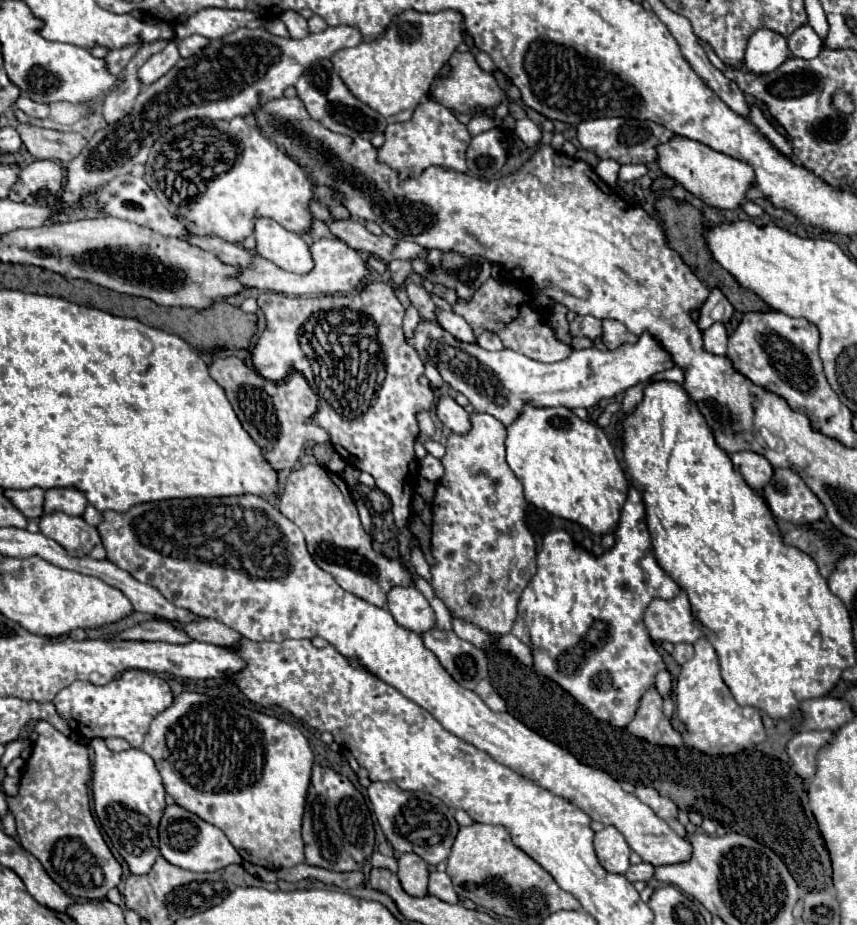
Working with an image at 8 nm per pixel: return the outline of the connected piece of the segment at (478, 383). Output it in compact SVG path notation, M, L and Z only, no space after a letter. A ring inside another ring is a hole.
M421 320L413 336L405 340L411 348L417 350L423 362L427 362L427 358L433 362L435 358L443 382L465 394L475 412L491 414L505 426L509 426L519 416L523 404L565 406L569 410L591 408L603 398L613 398L639 382L647 382L657 372L673 368L671 356L647 332L635 344L625 344L617 350L603 352L599 348L573 350L569 358L555 364L531 360L525 354L509 348L489 352L479 344L465 344L445 332L445 328L441 328L435 320Z

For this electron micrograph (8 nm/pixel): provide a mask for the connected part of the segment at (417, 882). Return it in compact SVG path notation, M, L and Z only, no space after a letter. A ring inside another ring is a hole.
M401 854L397 876L399 876L407 894L427 896L429 870L427 870L425 860L421 860L417 854Z

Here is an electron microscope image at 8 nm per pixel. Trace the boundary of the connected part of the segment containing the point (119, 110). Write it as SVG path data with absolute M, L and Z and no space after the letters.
M155 42L155 44L145 44L143 48L139 48L139 52L131 58L131 62L127 64L127 68L121 74L121 84L117 88L113 88L113 92L109 92L103 100L103 116L107 120L107 124L113 124L117 120L121 120L125 114L131 112L135 98L139 94L141 88L141 80L137 80L137 72L139 68L147 62L149 56L161 52L165 48L165 42Z

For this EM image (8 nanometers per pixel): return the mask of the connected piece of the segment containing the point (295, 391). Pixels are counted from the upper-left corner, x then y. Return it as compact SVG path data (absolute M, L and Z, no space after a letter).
M237 356L215 358L209 368L211 378L223 386L237 418L249 436L261 446L263 456L275 470L293 468L307 442L307 420L317 412L317 394L299 372L291 372L281 382L265 380L255 370L247 368Z

